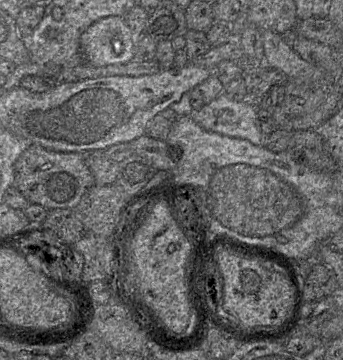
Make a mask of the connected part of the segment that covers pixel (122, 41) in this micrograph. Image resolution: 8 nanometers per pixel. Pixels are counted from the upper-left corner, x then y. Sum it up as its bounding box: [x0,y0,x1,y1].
[79,16,136,67]

